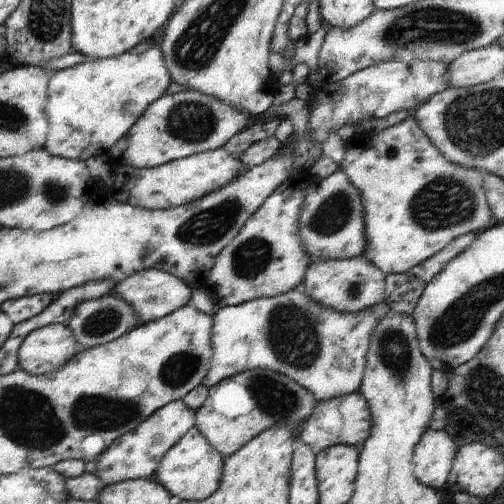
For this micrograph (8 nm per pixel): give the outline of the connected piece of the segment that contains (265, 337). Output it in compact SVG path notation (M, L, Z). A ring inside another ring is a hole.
M299 288L274 298L258 298L238 306L217 309L210 338L212 358L201 385L210 388L230 376L262 368L292 378L318 401L358 393L372 330L376 330L378 322L390 310L388 304L382 302L356 314L336 312L320 306ZM346 356L352 358L352 372L338 366Z

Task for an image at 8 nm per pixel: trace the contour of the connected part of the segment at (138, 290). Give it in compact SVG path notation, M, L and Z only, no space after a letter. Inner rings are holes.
M148 268L121 280L115 286L114 293L118 298L122 298L124 302L128 302L132 306L132 310L136 312L142 325L145 325L148 322L168 316L184 305L188 305L192 290L179 277L168 274L166 271L156 270L156 268Z

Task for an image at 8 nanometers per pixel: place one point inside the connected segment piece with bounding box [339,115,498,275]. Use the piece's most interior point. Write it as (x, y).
(415, 202)

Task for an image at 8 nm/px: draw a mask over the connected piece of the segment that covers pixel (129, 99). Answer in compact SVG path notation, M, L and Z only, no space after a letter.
M153 45L150 50L141 54L128 53L107 59L93 59L76 66L51 74L46 90L46 106L44 114L48 120L48 138L44 142L44 150L52 156L85 162L93 156L109 152L110 148L134 126L137 118L154 100L164 96L172 78L164 66L162 49Z

